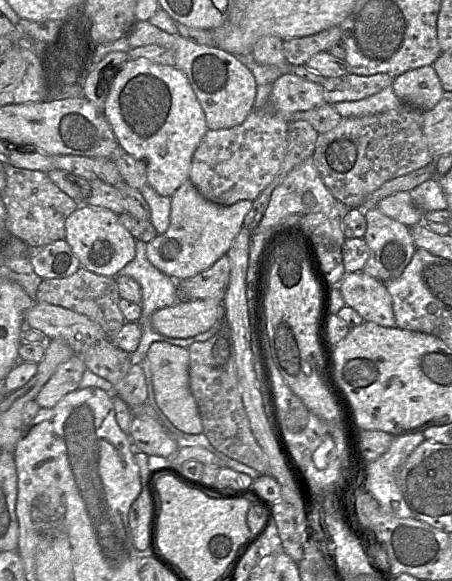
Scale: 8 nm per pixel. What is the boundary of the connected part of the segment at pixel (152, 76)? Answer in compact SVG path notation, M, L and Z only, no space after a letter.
M128 59L118 71L105 101L104 116L119 146L146 165L147 184L159 195L171 197L189 179L192 156L208 127L204 111L182 70L144 59Z

